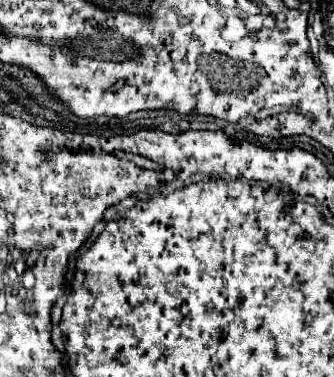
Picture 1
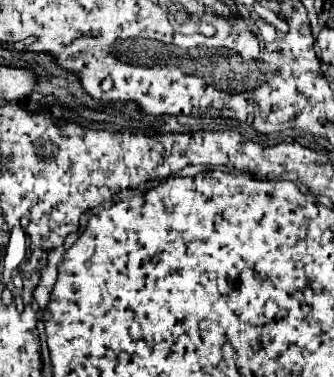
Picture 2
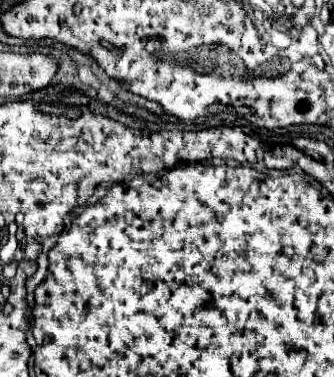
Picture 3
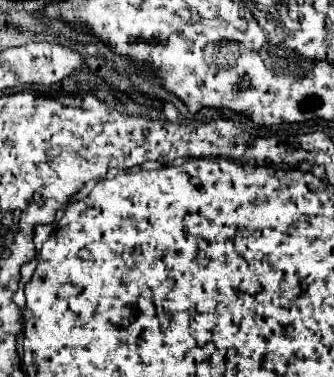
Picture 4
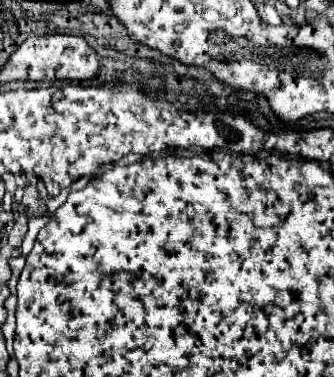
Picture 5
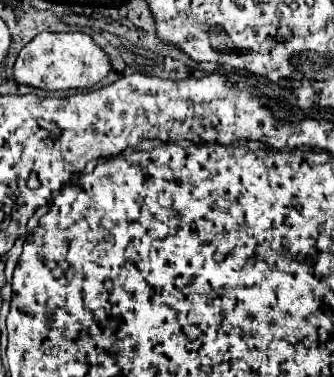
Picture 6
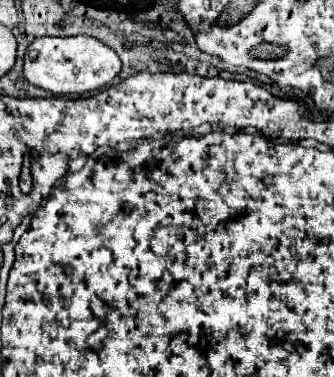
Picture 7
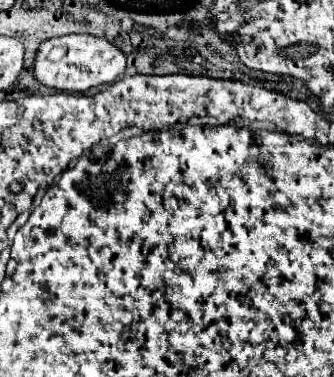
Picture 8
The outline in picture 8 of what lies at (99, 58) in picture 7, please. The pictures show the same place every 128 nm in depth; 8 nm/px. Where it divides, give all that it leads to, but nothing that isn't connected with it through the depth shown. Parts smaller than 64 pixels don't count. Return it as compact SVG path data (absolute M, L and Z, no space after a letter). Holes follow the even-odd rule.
M66 34L66 36L50 38L40 46L34 64L34 76L42 84L56 90L86 92L88 88L118 80L124 68L126 68L124 52L112 42L108 42L106 38L98 38L92 34Z

